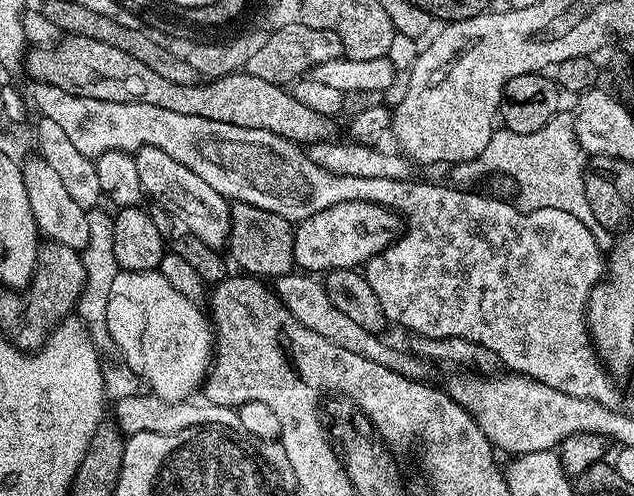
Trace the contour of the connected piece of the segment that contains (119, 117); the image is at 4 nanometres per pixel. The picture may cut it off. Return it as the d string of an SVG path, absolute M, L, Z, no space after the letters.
M33 82L31 88L31 102L33 106L37 105L38 115L55 120L71 139L71 144L75 144L83 156L94 160L103 152L112 150L136 152L145 146L163 148L167 156L191 168L195 176L211 184L211 188L223 197L233 202L255 204L255 208L267 208L267 212L275 212L275 216L283 216L294 224L315 216L315 212L323 212L323 208L344 202L374 202L388 206L401 215L407 229L396 242L366 262L363 273L375 296L379 296L379 304L383 304L383 312L392 325L394 322L410 330L408 333L413 336L462 338L483 344L483 348L495 352L498 363L506 371L524 374L567 396L586 398L609 407L618 405L617 386L613 383L616 381L597 357L593 339L589 336L589 322L585 318L589 291L606 277L607 258L602 243L597 242L595 236L587 232L587 227L571 216L571 212L559 208L527 210L513 207L501 198L473 194L477 192L453 184L436 186L433 182L418 180L404 182L339 176L315 164L298 143L259 128L235 128L235 124L219 124L219 120L203 120L203 116L183 116L183 112L155 108L155 104L91 100L63 92L63 88L55 88L55 84Z

